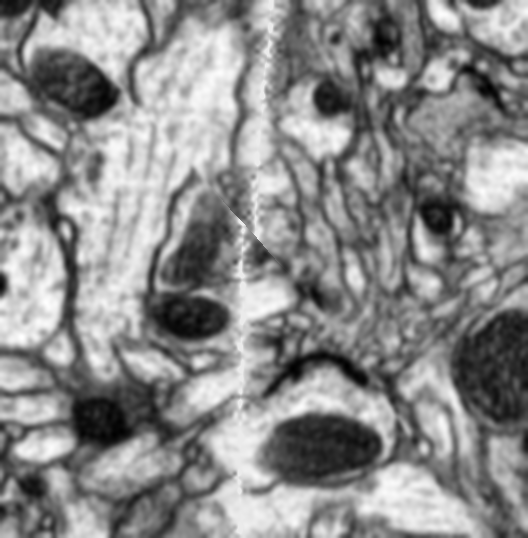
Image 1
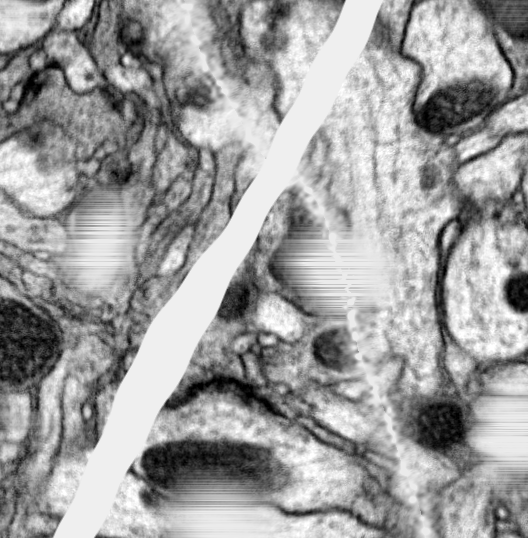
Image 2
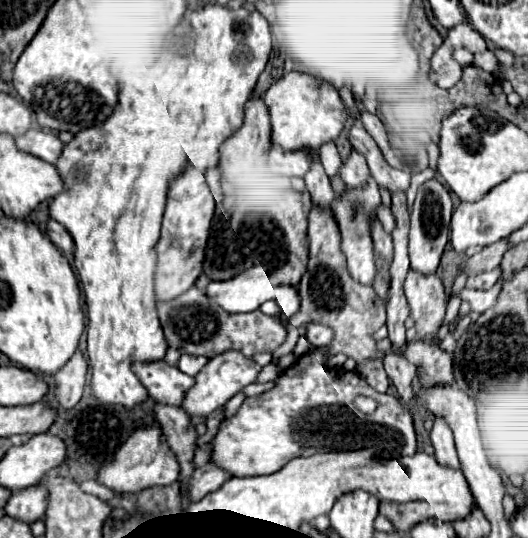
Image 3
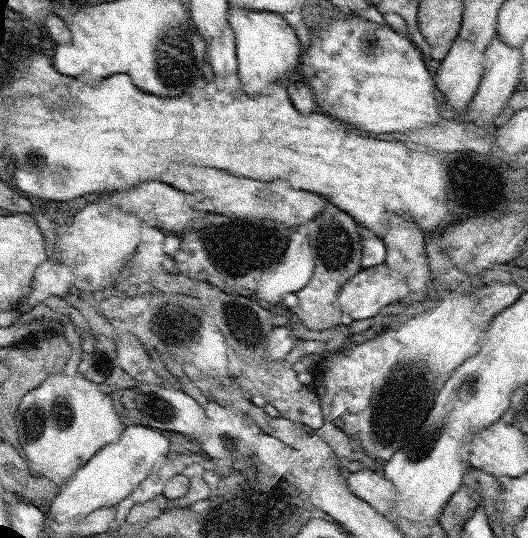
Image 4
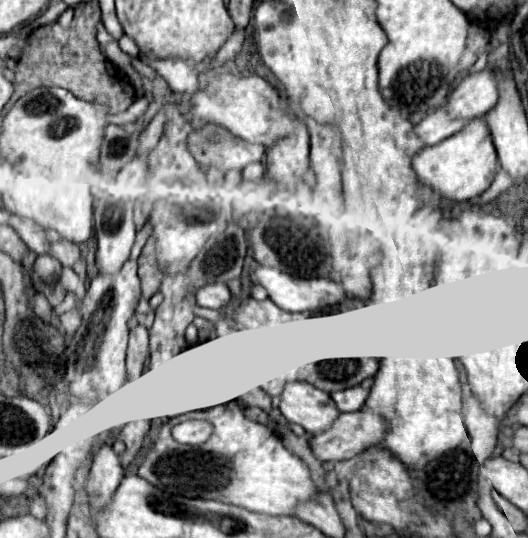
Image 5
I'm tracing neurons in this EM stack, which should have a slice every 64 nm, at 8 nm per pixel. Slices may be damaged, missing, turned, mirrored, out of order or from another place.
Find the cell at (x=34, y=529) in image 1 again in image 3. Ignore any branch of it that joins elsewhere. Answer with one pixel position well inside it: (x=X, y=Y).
(x=28, y=505)

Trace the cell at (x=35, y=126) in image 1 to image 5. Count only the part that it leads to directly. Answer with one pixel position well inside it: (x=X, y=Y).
(x=437, y=127)

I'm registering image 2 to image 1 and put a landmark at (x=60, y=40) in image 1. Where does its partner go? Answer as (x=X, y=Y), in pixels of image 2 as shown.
(x=474, y=65)

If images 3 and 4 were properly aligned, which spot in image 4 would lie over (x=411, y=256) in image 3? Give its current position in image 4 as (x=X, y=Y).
(x=188, y=398)

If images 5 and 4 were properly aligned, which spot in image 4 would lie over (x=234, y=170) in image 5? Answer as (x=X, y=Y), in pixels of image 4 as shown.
(x=164, y=263)

